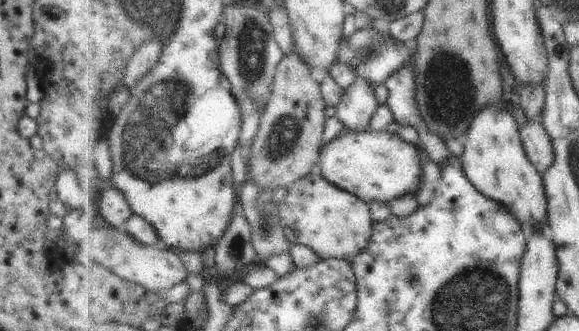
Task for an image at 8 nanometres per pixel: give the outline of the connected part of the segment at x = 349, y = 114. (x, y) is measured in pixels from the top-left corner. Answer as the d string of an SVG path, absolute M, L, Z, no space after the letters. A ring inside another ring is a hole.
M359 78L342 97L337 106L337 117L349 131L369 130L375 113L381 107L376 86L367 79Z

